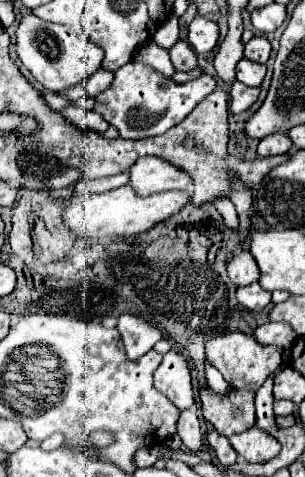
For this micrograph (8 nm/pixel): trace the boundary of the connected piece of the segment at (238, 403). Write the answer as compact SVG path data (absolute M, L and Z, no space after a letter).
M201 387L199 395L203 403L203 417L219 435L231 437L255 425L253 391L229 391L227 395L219 395L209 387Z

